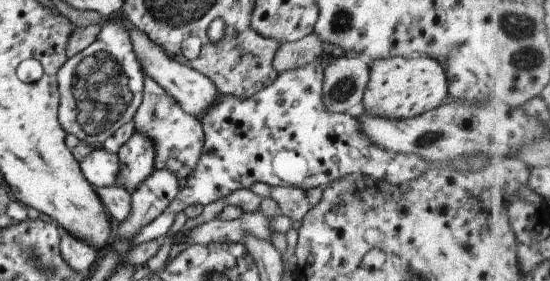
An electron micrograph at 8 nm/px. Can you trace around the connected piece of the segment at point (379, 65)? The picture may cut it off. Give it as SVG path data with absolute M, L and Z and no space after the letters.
M414 55L410 58L404 56L388 57L369 63L370 79L362 95L364 111L376 117L386 119L410 119L429 110L439 107L448 97L448 79L444 67L435 58Z

